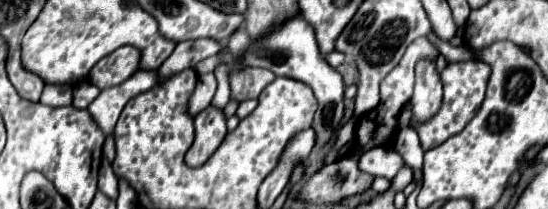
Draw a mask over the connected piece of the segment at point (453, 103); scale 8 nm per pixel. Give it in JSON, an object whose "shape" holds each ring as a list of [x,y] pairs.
{"shape":[[[458,61],[458,63],[448,63],[446,65],[446,69],[442,71],[442,85],[444,85],[442,107],[438,109],[438,113],[432,119],[414,127],[418,137],[420,137],[420,143],[422,143],[424,151],[428,151],[432,147],[438,147],[448,137],[460,133],[466,127],[466,123],[474,117],[474,113],[482,105],[488,77],[490,77],[490,67],[486,67],[486,63],[480,63],[480,61]]]}

